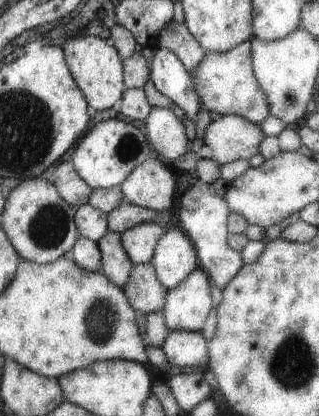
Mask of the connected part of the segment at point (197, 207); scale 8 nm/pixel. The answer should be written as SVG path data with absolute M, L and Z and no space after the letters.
M196 183L191 189L181 197L181 207L177 213L177 221L181 229L192 238L192 244L197 248L197 257L200 258L199 267L212 277L214 285L220 289L225 287L233 277L235 277L243 267L243 255L240 251L231 249L228 246L227 238L230 234L228 230L228 217L232 210L223 195L218 194L213 184Z

